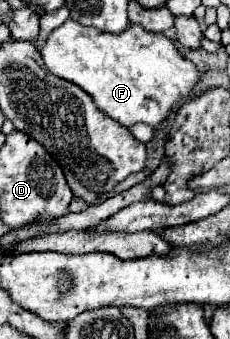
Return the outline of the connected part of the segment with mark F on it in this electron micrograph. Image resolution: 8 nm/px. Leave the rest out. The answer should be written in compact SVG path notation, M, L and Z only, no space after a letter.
M68 18L48 34L40 54L54 76L80 86L92 96L98 110L122 126L138 122L148 126L160 124L174 112L182 96L192 94L198 82L198 70L178 54L170 38L164 34L150 34L138 24L130 24L122 34L106 34Z

